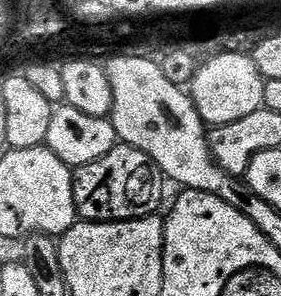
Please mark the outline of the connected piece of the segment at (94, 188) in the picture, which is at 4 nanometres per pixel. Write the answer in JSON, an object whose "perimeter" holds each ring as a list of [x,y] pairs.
{"perimeter":[[[120,143],[105,157],[76,168],[73,177],[76,214],[91,223],[119,223],[156,214],[167,186],[163,171],[147,153]]]}

